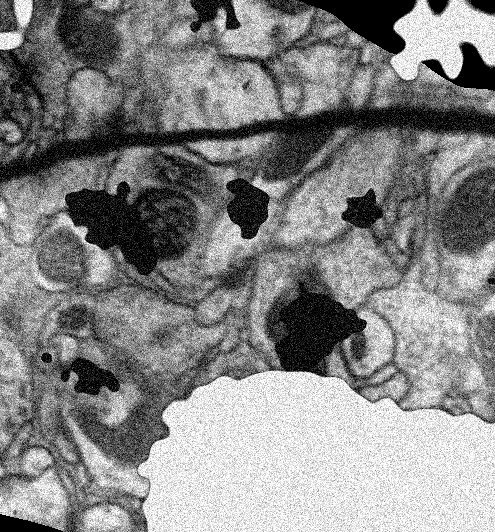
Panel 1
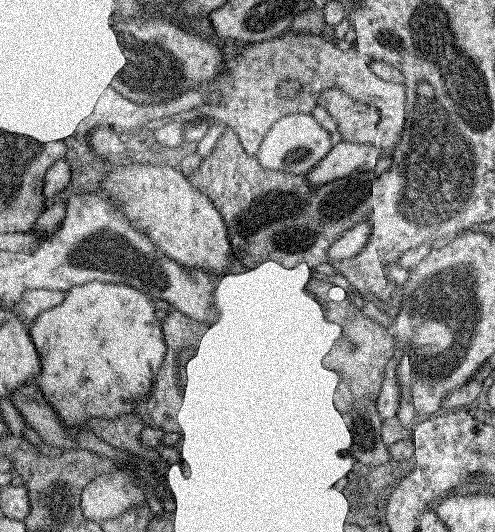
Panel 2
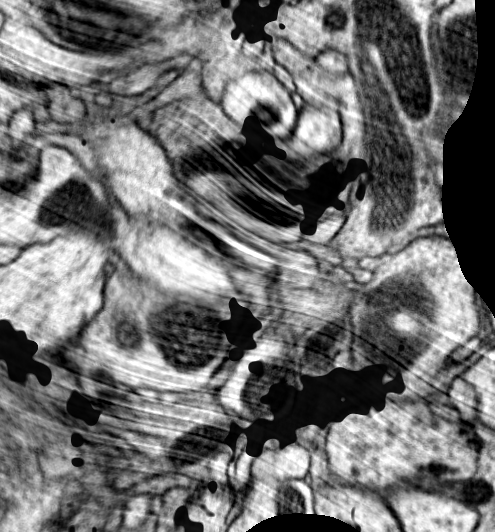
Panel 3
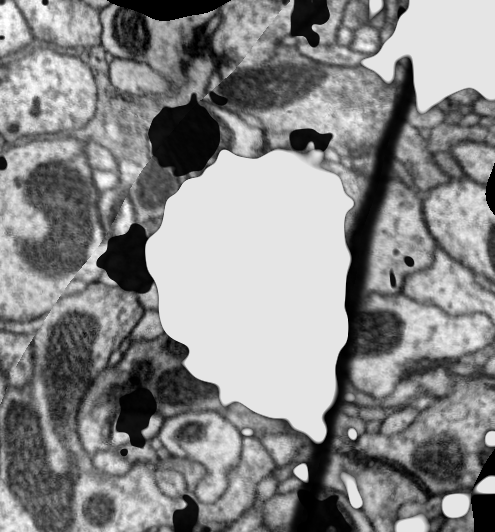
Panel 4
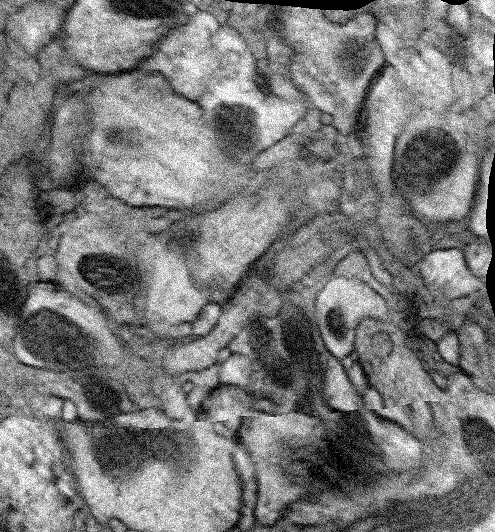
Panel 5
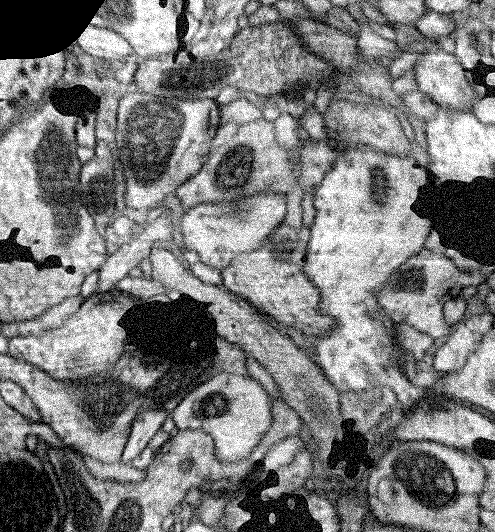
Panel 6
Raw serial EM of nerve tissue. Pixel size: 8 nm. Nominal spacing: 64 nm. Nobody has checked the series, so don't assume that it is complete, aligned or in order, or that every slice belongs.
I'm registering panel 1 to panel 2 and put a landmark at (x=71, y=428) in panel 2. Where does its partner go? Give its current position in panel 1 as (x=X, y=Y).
(x=160, y=71)

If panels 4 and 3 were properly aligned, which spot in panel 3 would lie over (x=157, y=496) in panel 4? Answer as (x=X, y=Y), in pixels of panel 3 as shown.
(x=291, y=34)

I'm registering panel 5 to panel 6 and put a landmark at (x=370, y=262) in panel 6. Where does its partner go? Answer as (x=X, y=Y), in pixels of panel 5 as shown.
(x=207, y=153)

